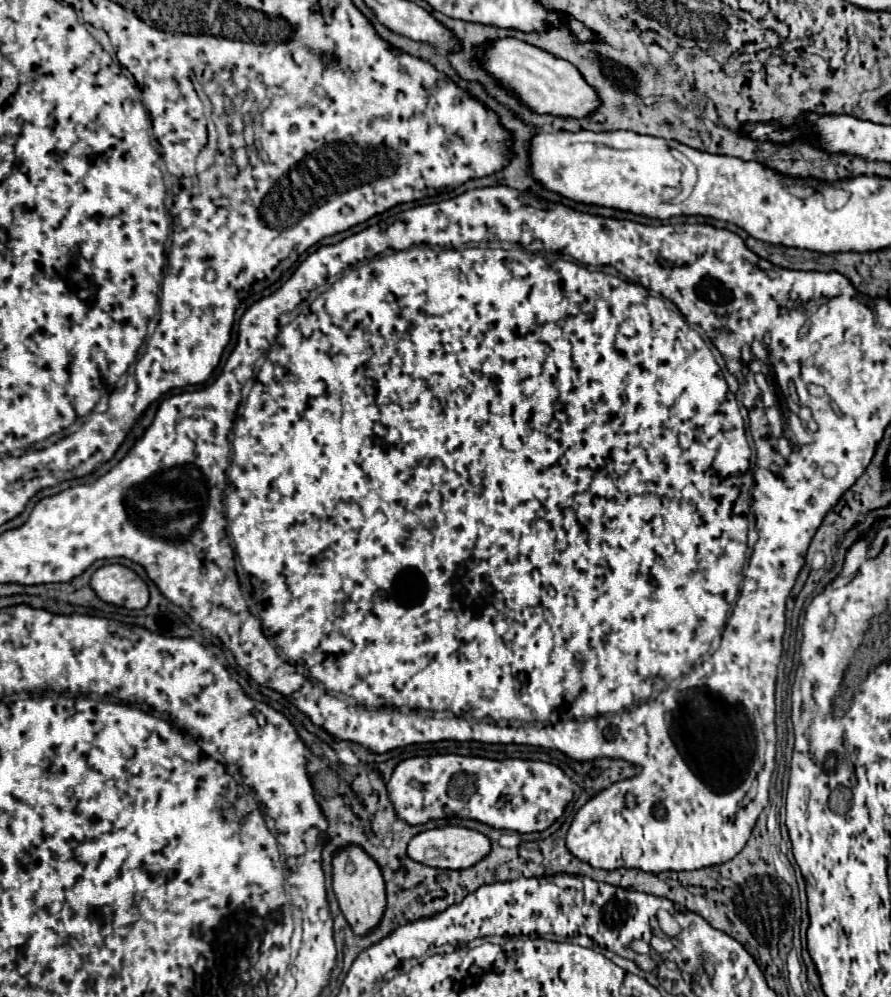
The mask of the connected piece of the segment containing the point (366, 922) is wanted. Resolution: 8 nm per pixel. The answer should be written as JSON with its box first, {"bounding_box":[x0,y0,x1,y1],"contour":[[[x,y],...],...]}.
{"bounding_box":[331,844,385,936],"contour":[[[349,844],[347,848],[339,848],[331,860],[333,866],[333,892],[339,902],[339,908],[345,920],[351,924],[353,932],[363,936],[371,928],[375,928],[385,912],[385,882],[381,876],[381,868],[363,852],[363,848]]]}

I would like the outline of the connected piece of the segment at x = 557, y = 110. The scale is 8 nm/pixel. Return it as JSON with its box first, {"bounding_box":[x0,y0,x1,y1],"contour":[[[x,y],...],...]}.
{"bounding_box":[483,38,601,118],"contour":[[[503,38],[489,44],[485,48],[483,66],[499,84],[513,90],[515,96],[521,98],[521,102],[525,102],[539,114],[585,118],[601,104],[595,90],[583,80],[573,64],[515,38]]]}

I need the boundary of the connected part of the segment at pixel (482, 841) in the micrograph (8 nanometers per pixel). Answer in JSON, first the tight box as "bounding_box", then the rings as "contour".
{"bounding_box":[409,826,491,870],"contour":[[[443,826],[443,828],[433,828],[419,832],[417,836],[411,838],[409,842],[409,858],[423,862],[433,868],[449,868],[449,870],[461,870],[477,864],[481,858],[485,858],[491,850],[491,842],[487,836],[483,836],[477,830],[463,828],[463,826]]]}

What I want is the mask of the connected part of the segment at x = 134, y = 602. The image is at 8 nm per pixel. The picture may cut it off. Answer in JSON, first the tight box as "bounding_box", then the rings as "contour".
{"bounding_box":[91,564,149,610],"contour":[[[107,564],[95,570],[91,576],[91,588],[103,602],[127,610],[141,610],[149,602],[147,584],[121,564]]]}

